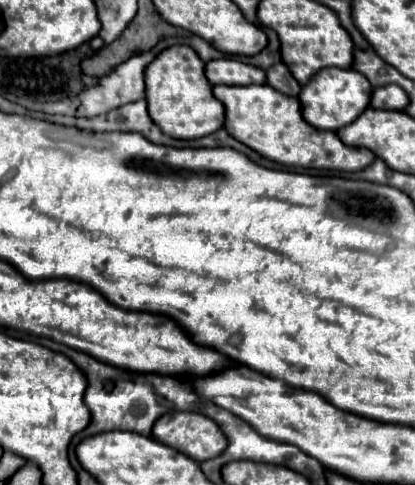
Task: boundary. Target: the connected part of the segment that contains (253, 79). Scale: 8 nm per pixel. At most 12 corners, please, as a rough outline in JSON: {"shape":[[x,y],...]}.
{"shape":[[235,59],[209,61],[211,85],[267,81],[263,69]]}

